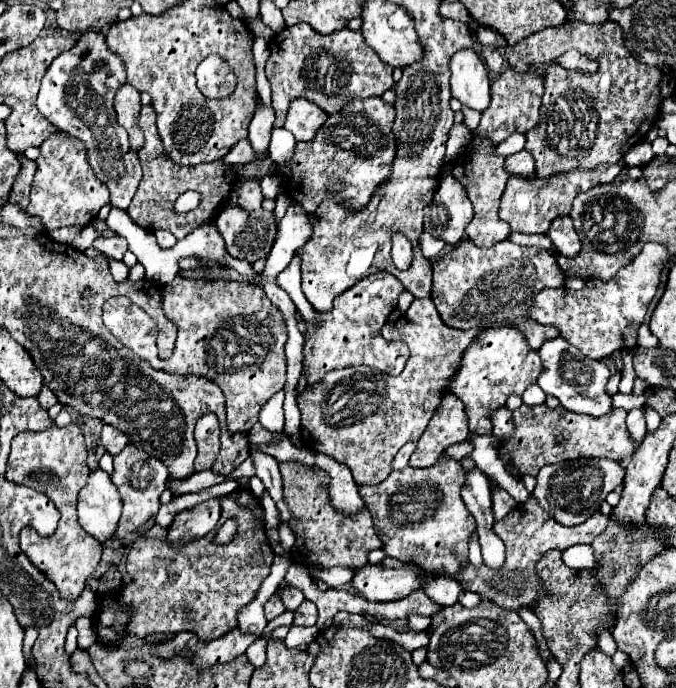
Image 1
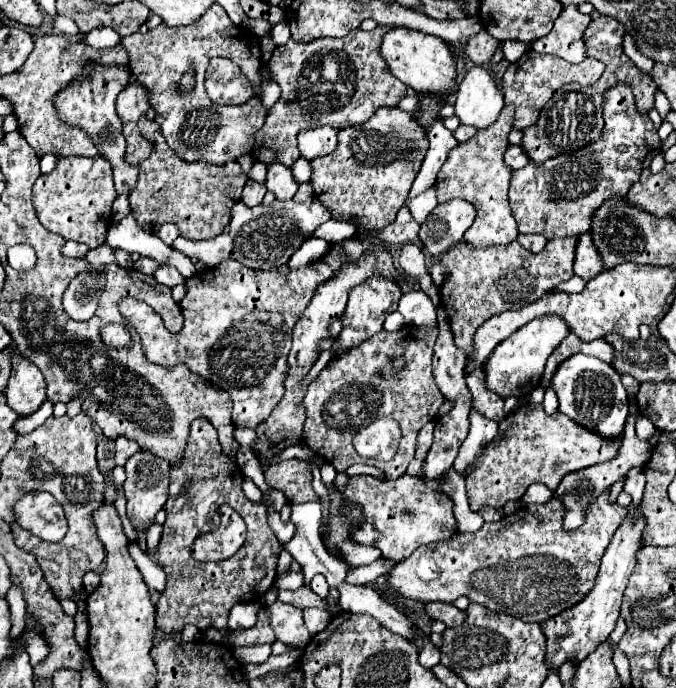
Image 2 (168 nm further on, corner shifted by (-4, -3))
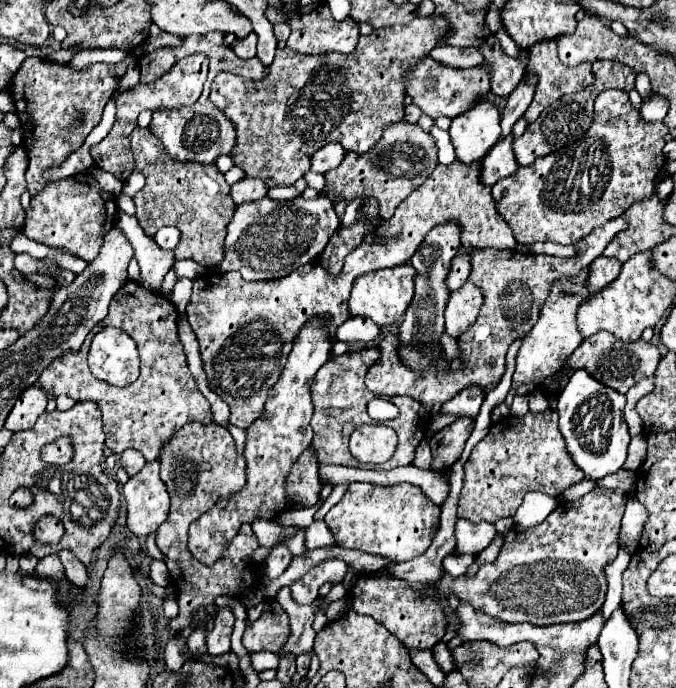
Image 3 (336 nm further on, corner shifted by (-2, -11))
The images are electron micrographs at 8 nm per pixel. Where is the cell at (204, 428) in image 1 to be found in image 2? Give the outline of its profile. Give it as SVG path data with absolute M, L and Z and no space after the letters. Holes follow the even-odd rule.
M196 419L192 423L182 459L170 465L170 497L164 507L166 523L162 541L158 545L158 555L154 555L154 561L168 575L166 591L160 595L156 609L158 629L164 633L180 633L184 625L192 623L198 629L216 627L224 631L228 611L236 603L258 601L274 585L276 563L282 547L268 527L268 513L260 511L258 507L256 511L242 511L246 505L250 507L242 491L242 473L238 465L228 455L224 455L212 423L208 423L208 419ZM222 503L238 509L248 527L248 537L230 559L218 563L200 563L192 557L190 547L202 533L202 523L212 523ZM264 577L266 581L262 581Z

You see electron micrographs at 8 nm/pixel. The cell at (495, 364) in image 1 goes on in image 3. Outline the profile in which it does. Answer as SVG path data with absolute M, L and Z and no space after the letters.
M582 269L576 277L558 279L558 283L552 285L550 295L540 311L540 317L532 331L522 339L522 347L516 357L516 371L512 377L512 391L516 395L528 397L530 393L534 393L542 385L542 381L552 377L562 367L562 363L574 353L574 349L582 343L582 335L576 329L576 309L582 301L590 297L590 291L584 285L586 273L588 269Z

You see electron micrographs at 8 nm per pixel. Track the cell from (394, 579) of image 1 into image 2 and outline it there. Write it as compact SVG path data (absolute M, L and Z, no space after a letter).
M608 491L596 497L586 511L586 523L578 529L566 531L562 527L564 519L564 505L560 499L550 499L544 505L524 505L512 515L504 515L502 521L484 523L476 533L458 533L452 535L448 541L430 543L418 547L404 563L396 563L390 573L388 589L400 593L404 599L418 599L418 601L442 601L452 603L460 595L466 595L472 603L480 603L482 607L506 615L516 615L528 623L542 623L564 609L574 607L580 603L594 587L600 559L626 517L626 509L618 503L610 503Z

